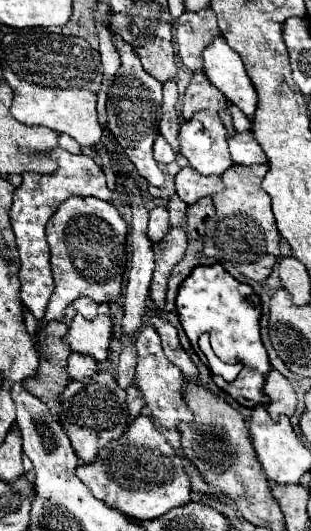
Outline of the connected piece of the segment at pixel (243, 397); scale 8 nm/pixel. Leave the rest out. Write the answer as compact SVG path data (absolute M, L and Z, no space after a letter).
M207 265L207 267L195 267L189 277L181 283L177 293L177 315L181 321L181 327L185 335L189 337L191 345L197 345L197 339L203 333L211 335L211 347L215 355L221 361L229 363L243 363L241 373L235 381L228 383L219 375L211 374L216 385L227 391L239 405L243 407L255 407L267 399L263 393L265 377L271 369L267 351L259 337L259 317L261 317L261 305L259 297L253 293L253 289L237 279L233 279L223 265Z

